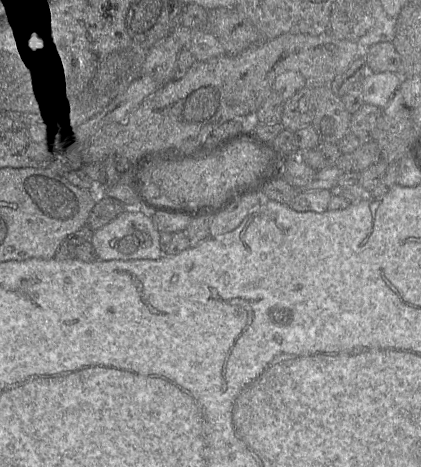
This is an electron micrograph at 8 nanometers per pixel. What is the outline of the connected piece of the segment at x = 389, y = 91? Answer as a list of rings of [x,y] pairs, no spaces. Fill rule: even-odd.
[[[368,72],[362,81],[364,103],[383,109],[403,81],[402,74]]]

